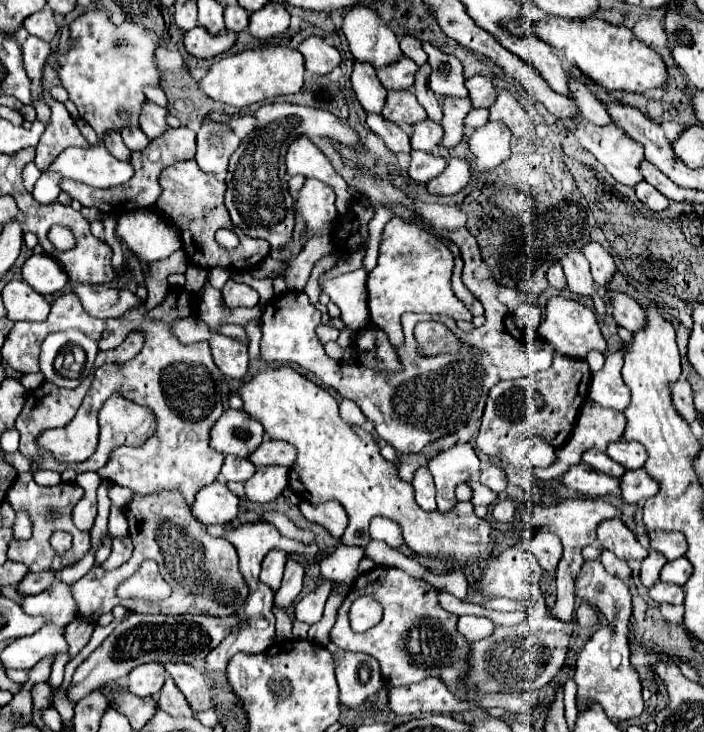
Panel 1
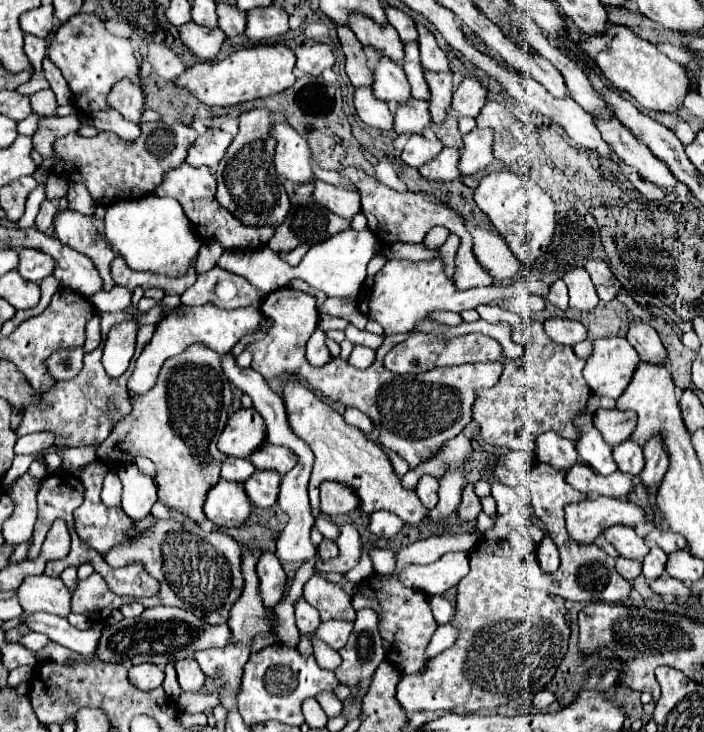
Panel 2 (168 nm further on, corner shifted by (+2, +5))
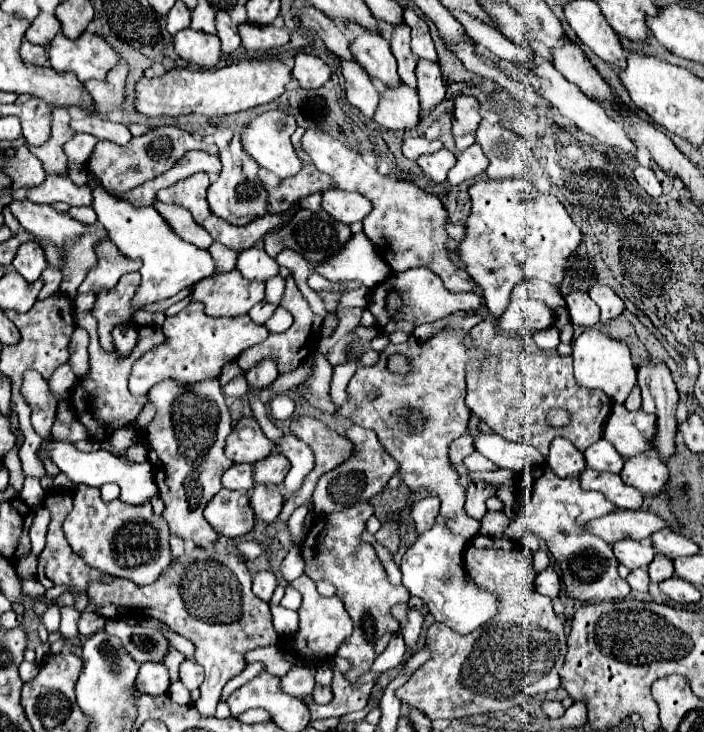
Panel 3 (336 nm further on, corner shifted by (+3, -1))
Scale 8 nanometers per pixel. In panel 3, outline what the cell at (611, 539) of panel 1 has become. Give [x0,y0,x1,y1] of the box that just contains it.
[614,540,654,570]

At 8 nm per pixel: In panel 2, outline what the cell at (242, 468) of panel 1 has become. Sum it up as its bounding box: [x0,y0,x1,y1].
[221,456,255,482]

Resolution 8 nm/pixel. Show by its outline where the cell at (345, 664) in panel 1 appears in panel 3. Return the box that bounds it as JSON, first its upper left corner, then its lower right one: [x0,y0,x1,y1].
[300,502,410,682]

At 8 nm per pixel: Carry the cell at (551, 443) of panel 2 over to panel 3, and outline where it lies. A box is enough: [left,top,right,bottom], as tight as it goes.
[548,438,586,476]

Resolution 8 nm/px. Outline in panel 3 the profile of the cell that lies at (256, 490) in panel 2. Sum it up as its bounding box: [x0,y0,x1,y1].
[250,486,284,522]

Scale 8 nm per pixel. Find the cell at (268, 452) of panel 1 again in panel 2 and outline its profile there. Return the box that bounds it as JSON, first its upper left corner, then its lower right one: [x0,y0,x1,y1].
[249,442,297,474]

